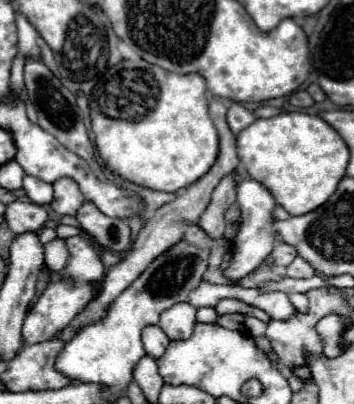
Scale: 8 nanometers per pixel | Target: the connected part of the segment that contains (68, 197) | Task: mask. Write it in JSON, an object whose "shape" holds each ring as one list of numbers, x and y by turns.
{"shape":[[65,178,65,180,57,180,57,184,53,184,55,196,51,202,51,208,57,214,69,214,75,216,77,210,81,208,81,204,85,202,81,190,77,188,77,184,73,184,73,180]]}

